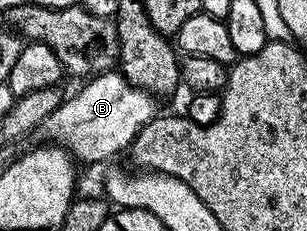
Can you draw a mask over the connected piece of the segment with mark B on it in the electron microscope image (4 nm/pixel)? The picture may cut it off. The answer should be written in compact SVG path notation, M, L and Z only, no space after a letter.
M120 70L105 71L94 75L78 95L66 98L45 120L37 126L36 138L55 141L65 148L74 160L101 163L119 151L124 152L134 137L158 114L154 96L133 87L122 77Z

